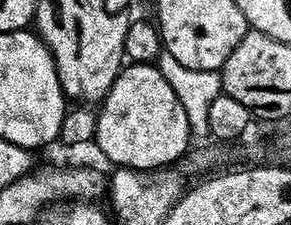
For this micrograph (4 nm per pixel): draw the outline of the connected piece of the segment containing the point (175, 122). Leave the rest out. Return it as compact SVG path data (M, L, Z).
M126 64L110 87L109 94L105 96L102 108L104 109L100 110L97 119L95 145L101 148L101 153L107 160L114 161L114 166L138 171L161 169L170 161L180 162L190 152L191 134L187 114L179 101L179 96L160 73L156 64Z

